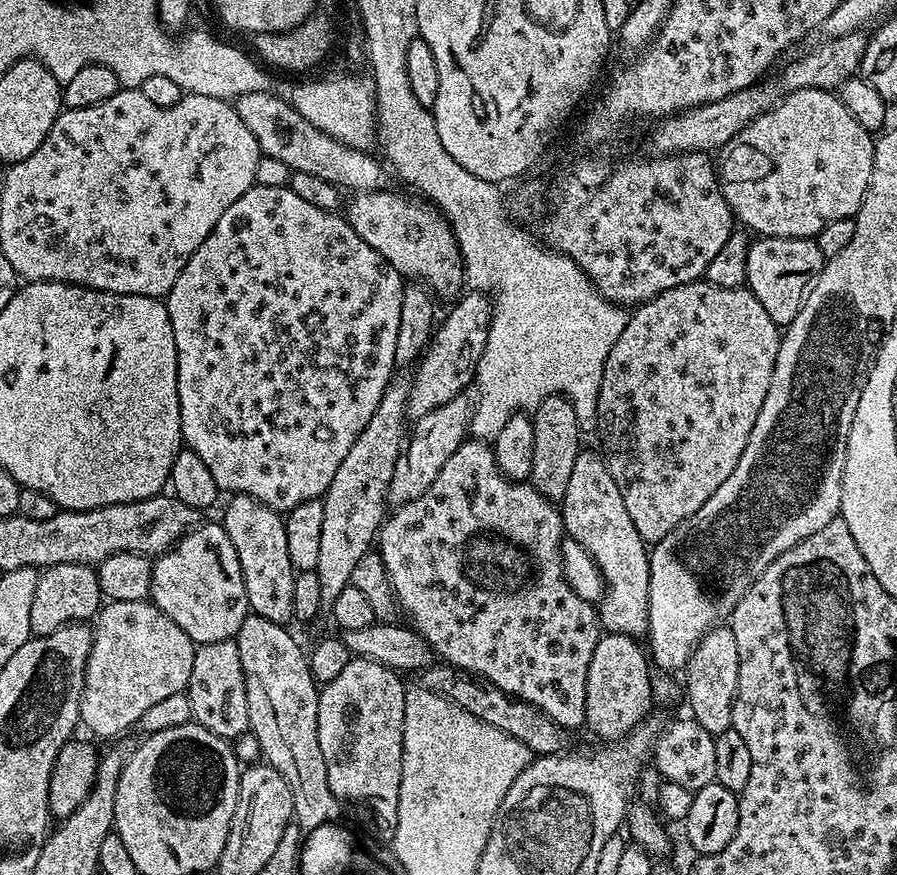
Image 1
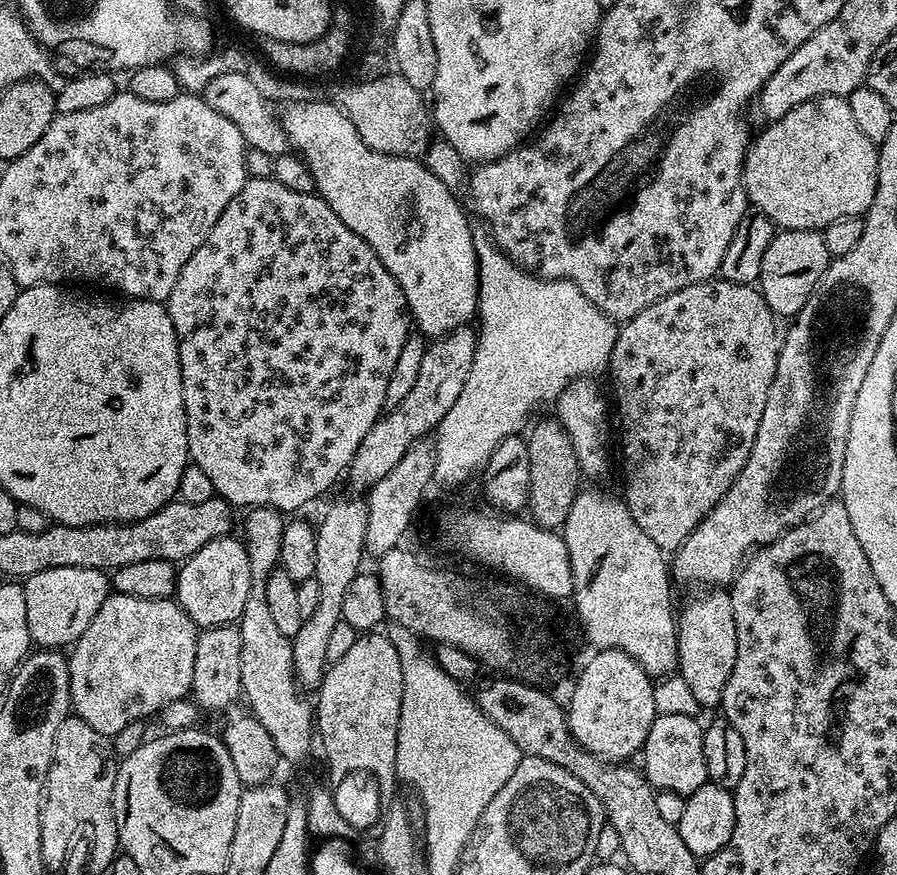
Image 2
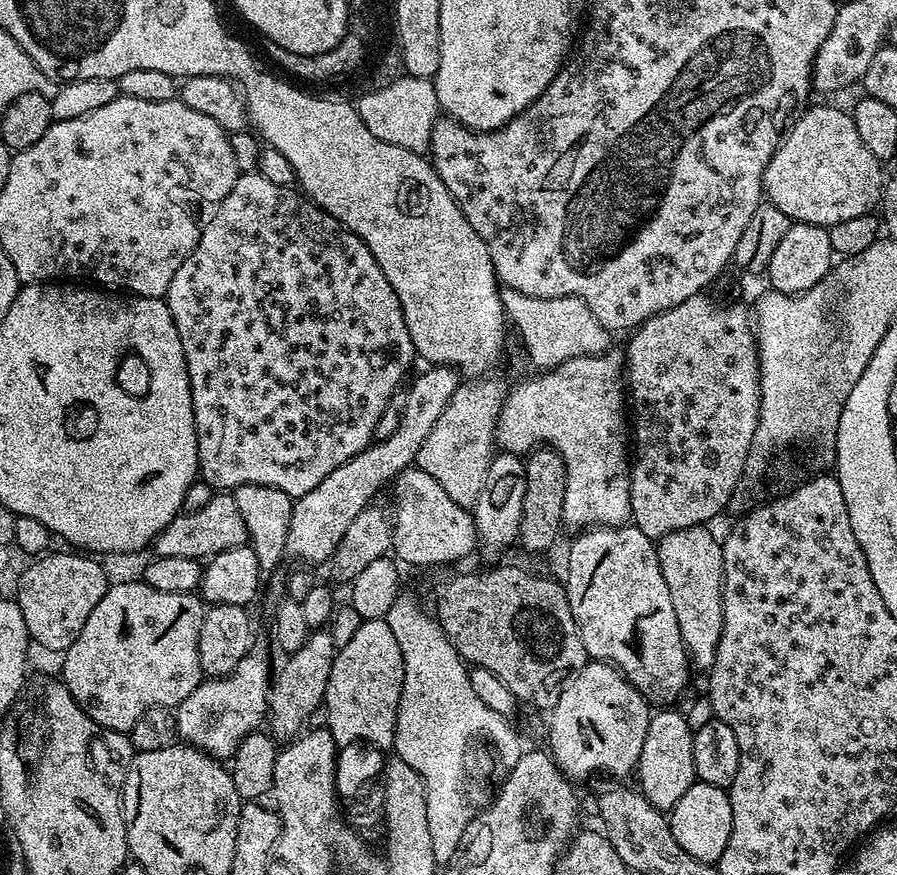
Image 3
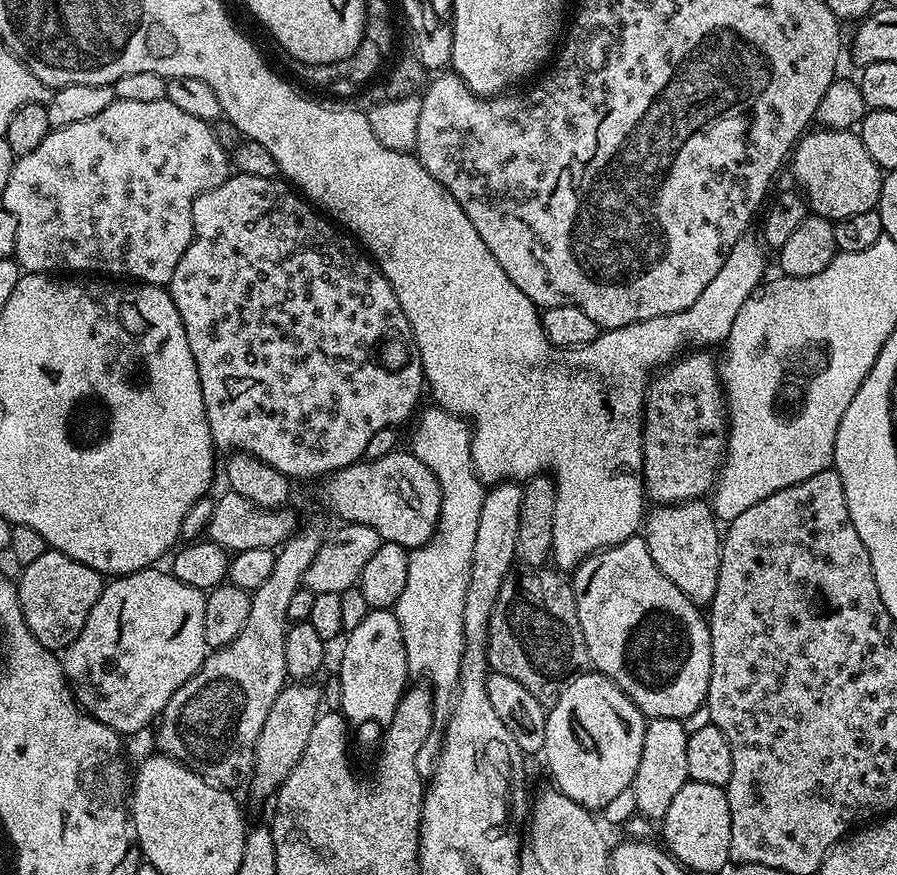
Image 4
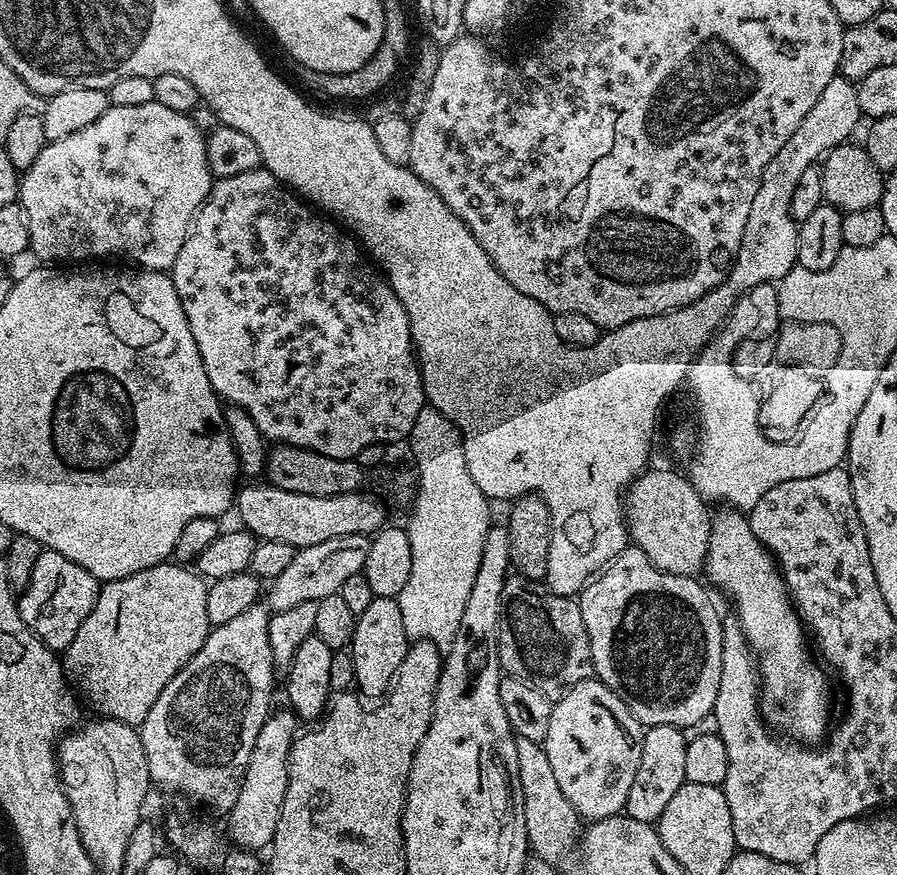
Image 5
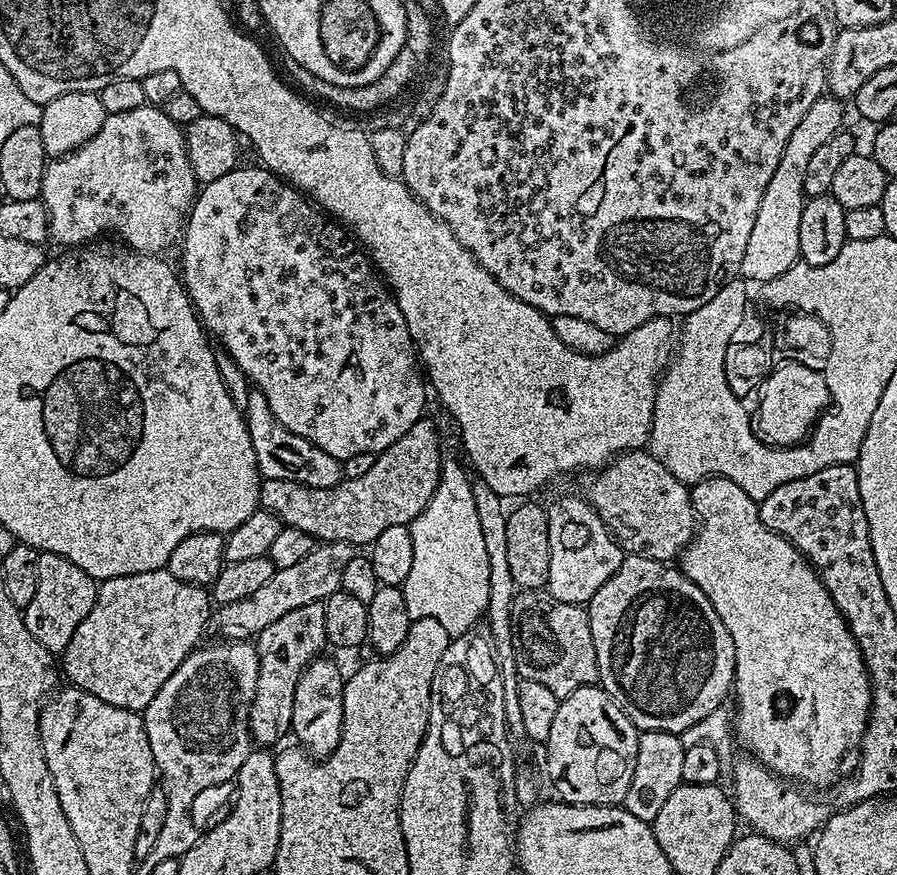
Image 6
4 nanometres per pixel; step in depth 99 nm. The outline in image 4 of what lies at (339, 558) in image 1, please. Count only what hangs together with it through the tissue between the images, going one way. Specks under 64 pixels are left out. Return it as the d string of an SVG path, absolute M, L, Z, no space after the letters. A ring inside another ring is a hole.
M288 682L278 698L274 698L274 706L270 706L266 722L262 722L262 732L258 734L258 742L252 751L250 777L254 795L271 797L298 762L306 742L310 740L310 730L314 730L316 717L322 711L320 692L314 685L312 682Z

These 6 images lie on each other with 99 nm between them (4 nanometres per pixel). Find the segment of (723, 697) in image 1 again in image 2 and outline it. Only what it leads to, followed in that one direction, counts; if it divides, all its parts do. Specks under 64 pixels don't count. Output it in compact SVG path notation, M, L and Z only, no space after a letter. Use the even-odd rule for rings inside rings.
M716 586L711 590L700 590L693 600L684 604L684 609L679 609L676 622L676 641L678 642L678 674L686 680L700 703L701 709L715 709L722 698L722 690L726 686L726 678L730 678L730 670L734 670L734 658L738 654L738 634L734 630L734 606L732 593L723 587Z

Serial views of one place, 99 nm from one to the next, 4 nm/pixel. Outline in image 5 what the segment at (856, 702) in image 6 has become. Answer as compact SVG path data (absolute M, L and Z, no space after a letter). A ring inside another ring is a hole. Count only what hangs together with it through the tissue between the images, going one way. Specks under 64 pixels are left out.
M731 506L725 509L725 512L717 511L712 518L710 546L704 563L707 583L724 588L725 594L732 599L740 631L758 661L760 715L777 733L808 746L819 745L830 731L829 673L812 661L809 637L788 595L788 587L784 584L784 575L775 556L767 546L758 542L743 511Z

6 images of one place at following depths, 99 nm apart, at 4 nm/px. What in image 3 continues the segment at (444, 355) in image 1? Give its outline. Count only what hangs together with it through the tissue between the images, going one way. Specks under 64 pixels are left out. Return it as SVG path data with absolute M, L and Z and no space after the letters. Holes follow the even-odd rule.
M428 366L425 369L416 381L413 379L407 385L408 397L402 400L402 422L390 438L369 444L354 454L354 458L342 462L338 470L330 470L330 474L310 490L310 494L295 497L284 551L289 561L300 560L296 562L304 566L327 565L334 550L338 550L338 542L342 542L342 534L346 534L350 522L354 522L354 518L375 501L372 499L380 487L391 485L399 472L415 465L418 450L422 450L422 442L426 442L426 434L434 430L434 422L438 422L442 410L446 410L454 390L462 382L460 373L454 368Z

